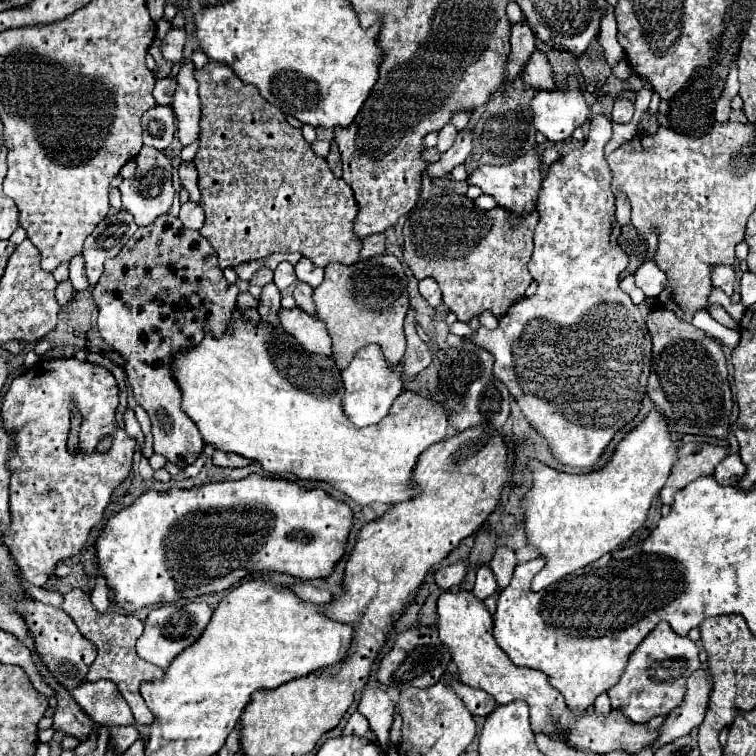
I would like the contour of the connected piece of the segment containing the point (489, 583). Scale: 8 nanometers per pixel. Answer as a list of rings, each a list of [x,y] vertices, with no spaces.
[[[482,564],[482,566],[478,568],[476,584],[474,584],[472,594],[474,594],[478,600],[484,600],[484,598],[488,598],[488,596],[492,596],[492,594],[496,594],[496,592],[498,592],[498,584],[496,584],[496,580],[494,580],[494,574],[492,574],[492,570],[490,570],[486,564]]]

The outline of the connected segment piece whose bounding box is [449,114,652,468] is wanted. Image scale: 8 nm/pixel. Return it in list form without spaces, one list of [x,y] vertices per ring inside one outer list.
[[[596,114],[590,120],[590,138],[586,138],[586,144],[576,150],[566,154],[564,158],[556,160],[544,182],[542,182],[542,190],[540,190],[540,200],[538,200],[538,226],[534,232],[534,254],[528,262],[528,270],[532,274],[532,278],[538,282],[538,292],[532,298],[522,298],[520,302],[516,302],[502,318],[500,318],[500,326],[498,330],[486,330],[486,328],[478,328],[478,332],[472,334],[472,330],[468,328],[468,323],[457,321],[449,327],[450,333],[460,337],[470,337],[478,346],[482,346],[484,350],[488,350],[494,358],[496,358],[496,378],[500,382],[504,382],[510,390],[510,394],[516,398],[522,414],[528,418],[530,426],[546,440],[550,454],[566,466],[578,466],[578,468],[586,468],[598,462],[598,458],[602,456],[604,448],[610,444],[610,440],[614,438],[614,434],[624,428],[640,410],[640,402],[642,396],[646,394],[646,382],[648,382],[648,372],[650,372],[650,362],[652,362],[652,340],[650,340],[650,332],[646,328],[646,322],[638,310],[636,304],[632,304],[630,296],[626,292],[620,290],[618,284],[618,276],[620,272],[628,266],[628,256],[622,252],[622,248],[618,246],[618,236],[620,236],[620,224],[616,222],[614,216],[614,196],[610,192],[610,170],[608,164],[604,160],[604,146],[610,142],[612,138],[612,122],[604,116],[604,114]]]

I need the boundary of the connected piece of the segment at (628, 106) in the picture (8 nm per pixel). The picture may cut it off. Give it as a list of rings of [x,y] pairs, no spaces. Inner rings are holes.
[[[616,98],[614,100],[614,110],[612,110],[612,120],[618,124],[628,124],[634,116],[634,102],[628,98]]]

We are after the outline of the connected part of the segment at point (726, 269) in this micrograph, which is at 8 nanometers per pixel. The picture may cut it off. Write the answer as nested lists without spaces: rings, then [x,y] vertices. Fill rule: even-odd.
[[[716,266],[712,268],[712,284],[722,288],[728,296],[734,292],[734,268],[732,266]]]

